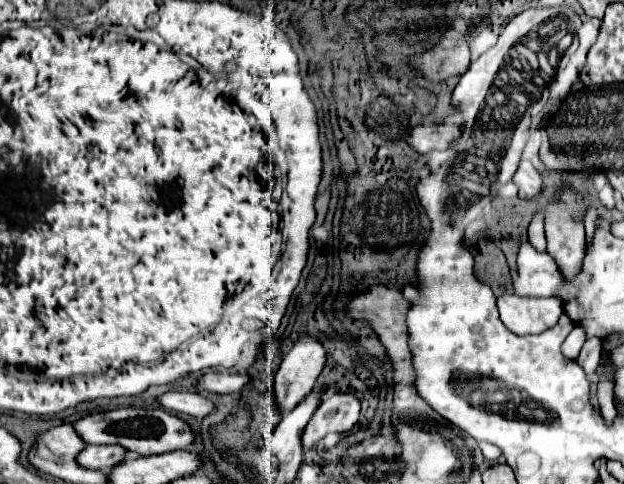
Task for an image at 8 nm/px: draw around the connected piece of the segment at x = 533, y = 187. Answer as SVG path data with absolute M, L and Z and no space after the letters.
M526 160L520 162L516 174L514 174L514 184L517 185L519 192L518 196L521 199L531 199L540 192L540 186L542 186L542 176L540 172Z

